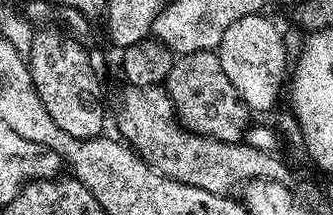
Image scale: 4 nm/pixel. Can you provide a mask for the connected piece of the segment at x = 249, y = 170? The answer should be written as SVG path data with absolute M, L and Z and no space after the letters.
M165 86L148 87L142 90L134 89L131 95L122 103L118 111L118 127L122 130L121 138L142 158L149 167L169 179L180 181L184 185L192 185L196 189L208 189L213 195L233 196L234 190L245 188L246 184L253 183L256 179L267 179L272 182L289 184L290 171L277 158L277 154L261 151L251 147L249 143L241 141L238 143L225 143L222 140L214 140L210 136L198 135L187 131L174 109L172 97L169 96Z

